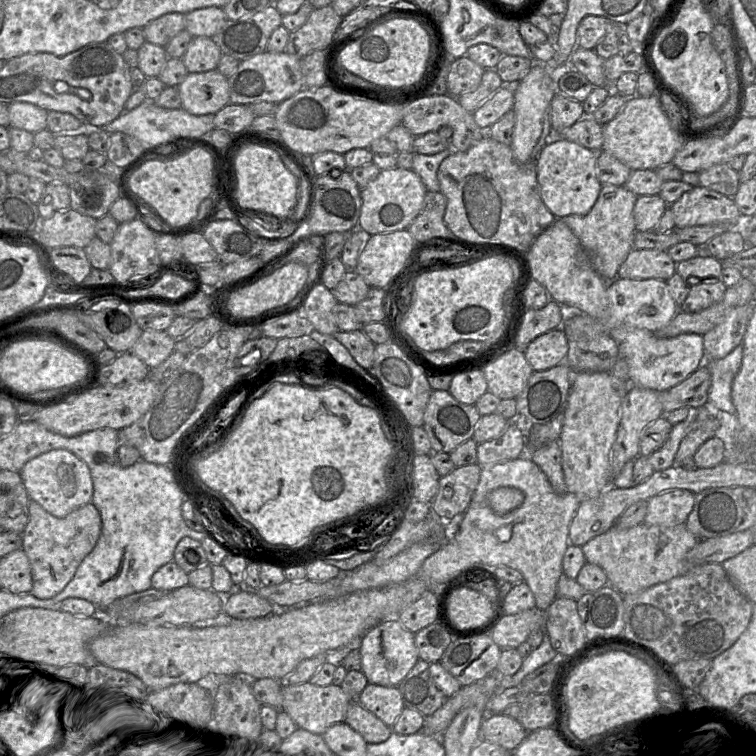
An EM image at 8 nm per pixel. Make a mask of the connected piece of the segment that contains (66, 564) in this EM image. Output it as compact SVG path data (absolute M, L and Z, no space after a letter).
M34 500L29 502L29 520L22 533L22 548L32 568L32 590L37 598L49 599L71 581L83 559L94 549L102 528L101 515L90 502L65 517L48 513Z

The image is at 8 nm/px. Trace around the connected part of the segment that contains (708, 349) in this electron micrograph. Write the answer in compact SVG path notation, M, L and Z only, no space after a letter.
M753 305L733 308L716 327L703 335L705 360L727 356L743 341Z

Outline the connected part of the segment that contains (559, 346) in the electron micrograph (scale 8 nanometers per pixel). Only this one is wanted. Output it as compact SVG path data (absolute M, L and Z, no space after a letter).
M561 327L538 336L523 350L534 372L545 371L564 363L567 352L568 342Z

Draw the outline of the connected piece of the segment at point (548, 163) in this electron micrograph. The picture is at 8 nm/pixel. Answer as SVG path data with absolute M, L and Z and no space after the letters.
M560 137L551 138L543 147L536 159L536 172L541 198L557 219L569 215L588 214L596 203L602 188L598 177L597 152Z

